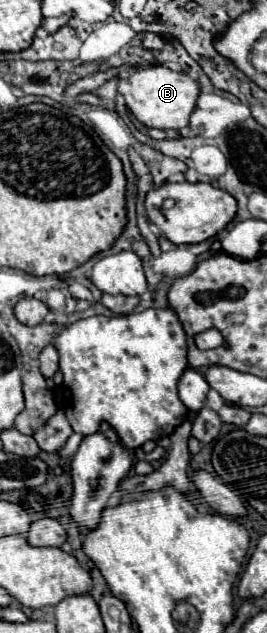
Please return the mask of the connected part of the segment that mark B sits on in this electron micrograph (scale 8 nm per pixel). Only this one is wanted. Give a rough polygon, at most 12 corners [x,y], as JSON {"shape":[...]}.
{"shape":[[147,65],[119,79],[131,113],[157,129],[183,129],[199,83]]}

